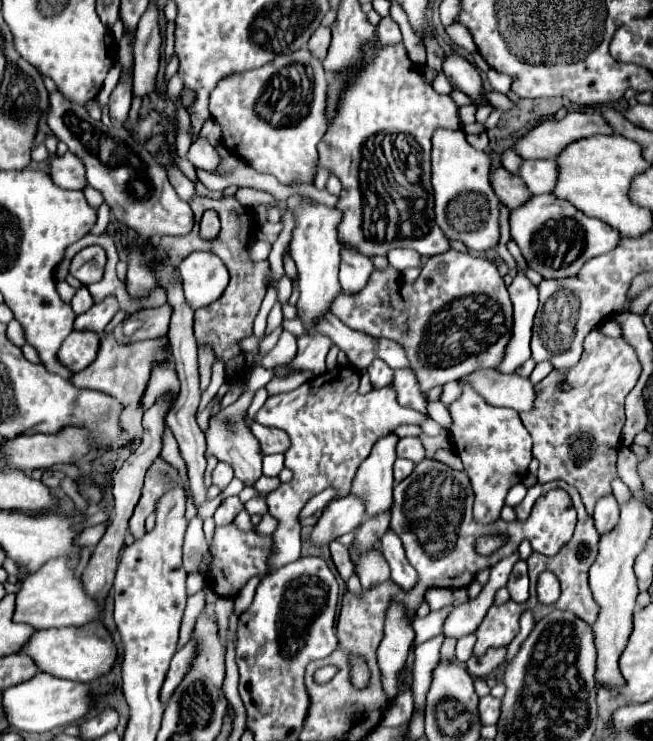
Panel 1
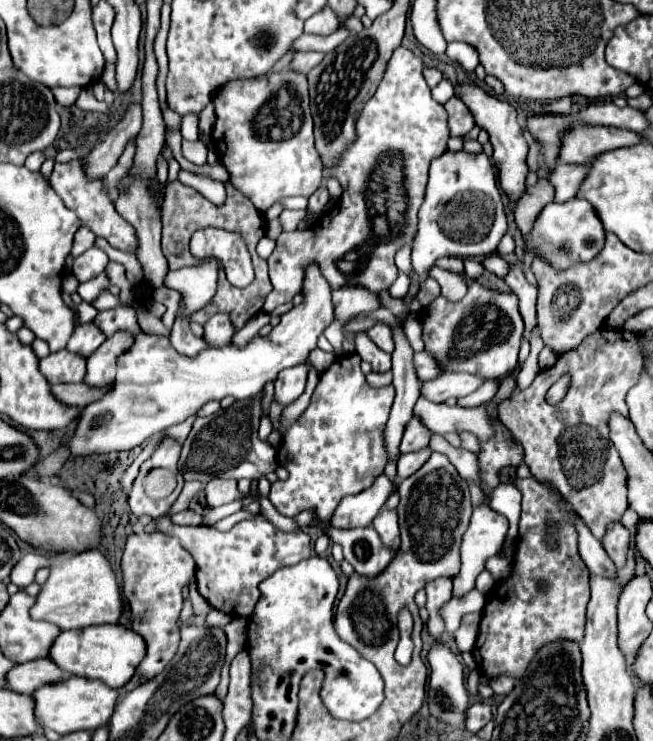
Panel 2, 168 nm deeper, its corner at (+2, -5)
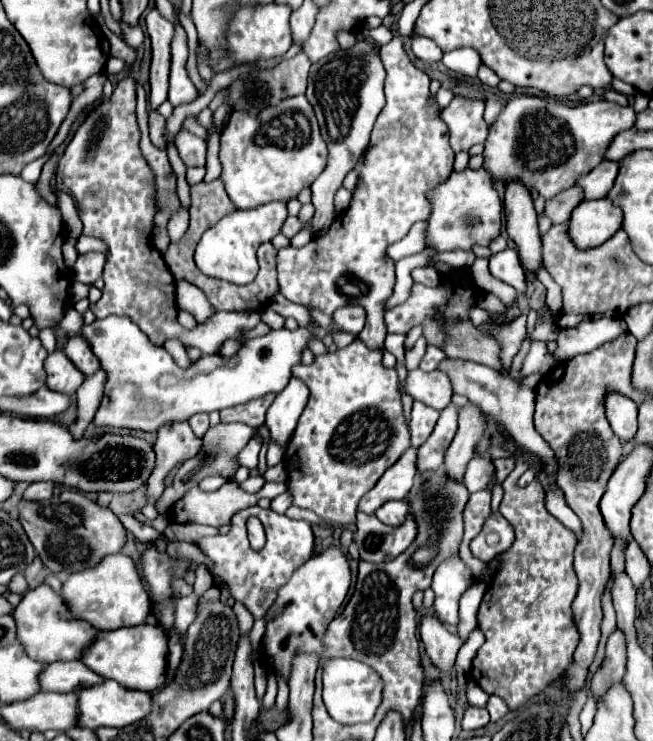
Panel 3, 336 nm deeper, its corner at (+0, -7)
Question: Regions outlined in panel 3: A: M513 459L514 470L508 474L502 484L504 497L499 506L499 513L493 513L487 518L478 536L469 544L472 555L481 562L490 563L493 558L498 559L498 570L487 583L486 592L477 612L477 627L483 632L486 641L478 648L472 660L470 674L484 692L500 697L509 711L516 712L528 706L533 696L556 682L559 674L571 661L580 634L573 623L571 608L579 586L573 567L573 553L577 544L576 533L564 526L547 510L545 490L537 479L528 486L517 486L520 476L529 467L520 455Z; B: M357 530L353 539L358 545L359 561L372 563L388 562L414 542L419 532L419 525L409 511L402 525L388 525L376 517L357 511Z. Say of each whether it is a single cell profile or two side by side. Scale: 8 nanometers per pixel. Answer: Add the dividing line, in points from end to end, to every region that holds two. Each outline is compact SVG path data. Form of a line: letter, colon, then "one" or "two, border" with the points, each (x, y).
A: two, border (499, 512), (510, 524), (514, 539), (507, 549), (501, 551), (495, 557)
B: one

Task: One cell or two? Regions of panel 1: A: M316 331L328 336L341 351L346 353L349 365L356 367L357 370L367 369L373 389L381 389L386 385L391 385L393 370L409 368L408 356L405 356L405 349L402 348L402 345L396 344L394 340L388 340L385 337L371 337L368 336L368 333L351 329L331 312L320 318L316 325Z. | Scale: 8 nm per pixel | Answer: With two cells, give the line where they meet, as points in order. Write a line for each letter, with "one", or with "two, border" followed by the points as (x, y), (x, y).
A: two, border (367, 368), (378, 357), (392, 370)

